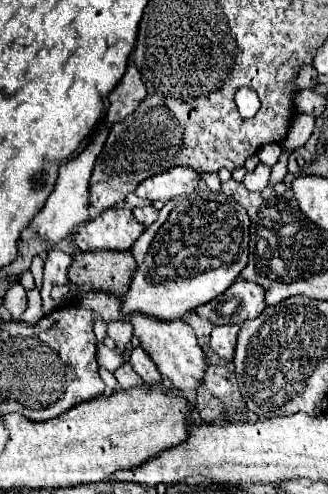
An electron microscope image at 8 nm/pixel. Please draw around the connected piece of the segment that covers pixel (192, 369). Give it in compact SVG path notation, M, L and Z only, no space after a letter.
M134 314L134 318L128 318L134 326L134 336L138 336L140 346L146 350L146 354L156 362L160 374L164 380L170 380L174 388L180 392L192 392L198 388L198 382L204 378L206 360L202 354L200 344L196 342L196 336L192 328L184 322L154 322L154 318L146 318L146 314Z

